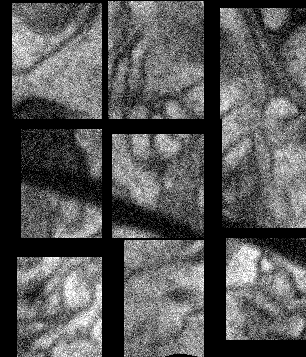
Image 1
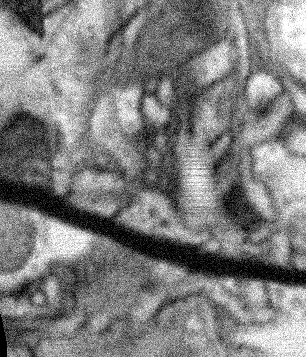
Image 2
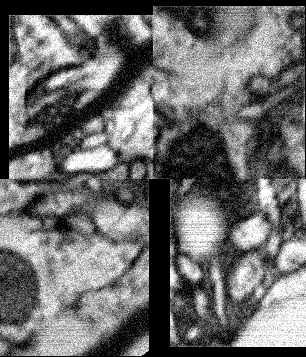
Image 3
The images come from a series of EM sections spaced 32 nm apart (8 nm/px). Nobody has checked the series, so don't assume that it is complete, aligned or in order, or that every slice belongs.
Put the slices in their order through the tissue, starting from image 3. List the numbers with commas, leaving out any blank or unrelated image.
3, 2, 1

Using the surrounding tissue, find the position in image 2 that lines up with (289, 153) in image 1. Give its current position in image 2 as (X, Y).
(268, 150)

